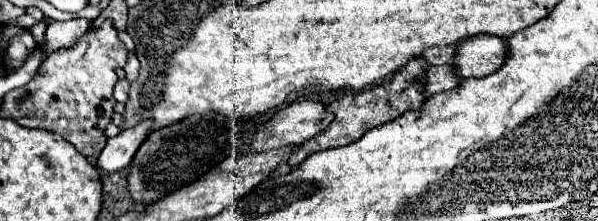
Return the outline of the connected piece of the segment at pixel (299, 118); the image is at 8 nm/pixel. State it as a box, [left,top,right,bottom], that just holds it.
[251,95,331,151]

